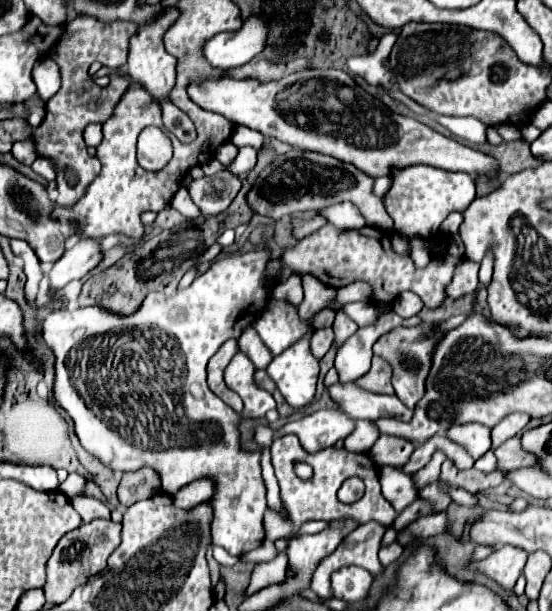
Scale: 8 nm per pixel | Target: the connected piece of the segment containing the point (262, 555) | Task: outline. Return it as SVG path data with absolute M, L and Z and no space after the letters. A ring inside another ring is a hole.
M265 540L257 550L245 554L243 560L247 560L247 562L259 562L259 560L271 560L275 556L277 556L277 550L275 550L273 542L271 540Z

